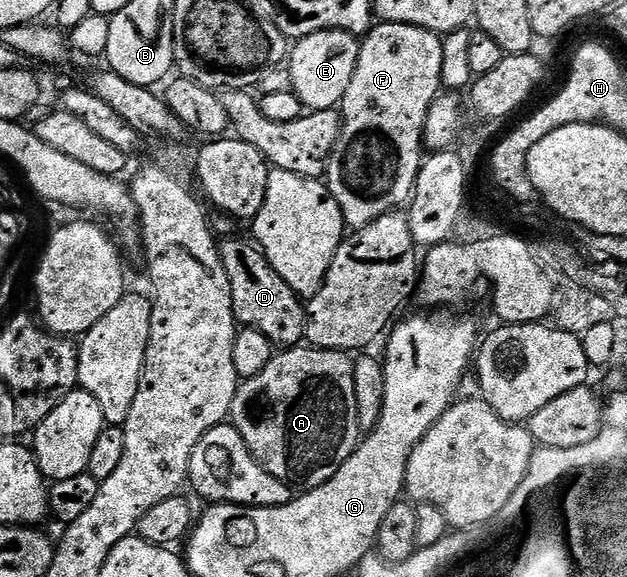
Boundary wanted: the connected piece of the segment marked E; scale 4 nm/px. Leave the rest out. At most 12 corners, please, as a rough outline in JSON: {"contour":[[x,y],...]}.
{"contour":[[345,30],[299,39],[286,65],[301,107],[336,110],[358,68]]}

